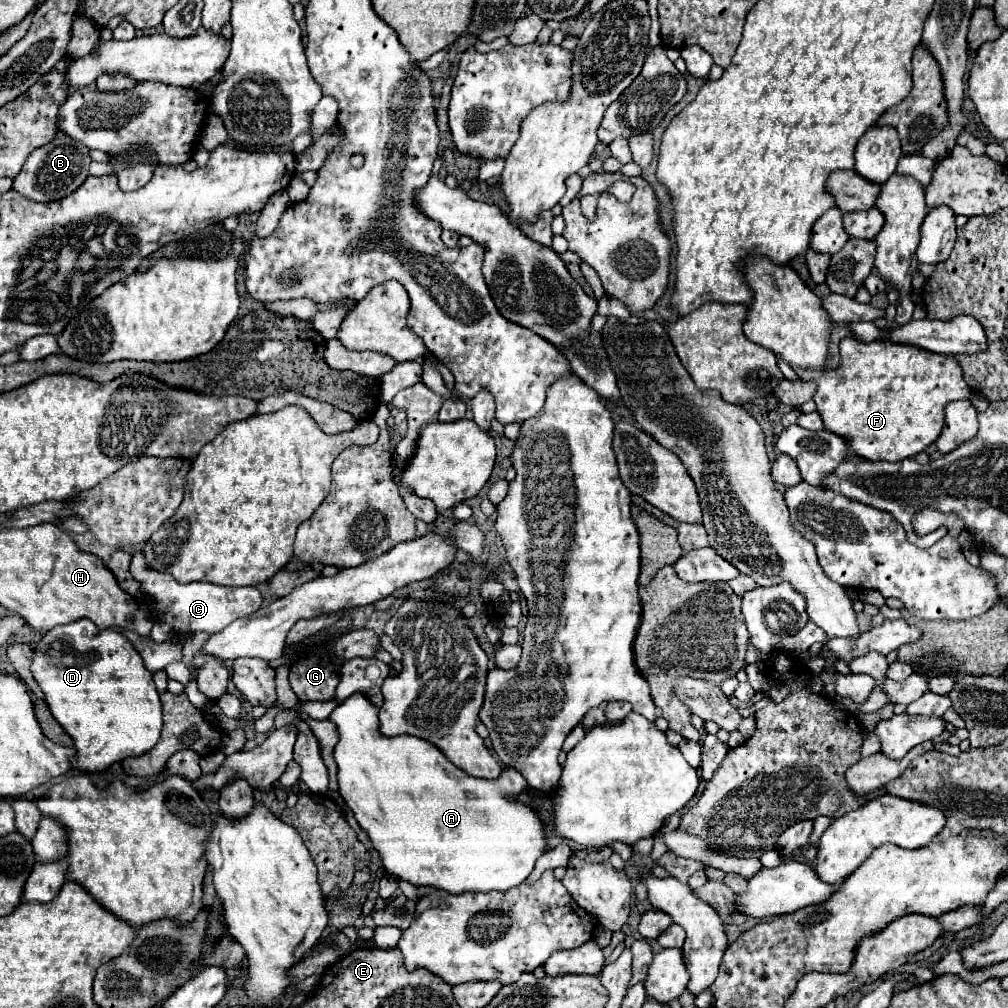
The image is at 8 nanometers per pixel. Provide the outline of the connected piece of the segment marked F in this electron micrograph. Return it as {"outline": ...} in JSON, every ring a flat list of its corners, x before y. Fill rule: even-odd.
{"outline":[[846,336,840,342,840,364,834,370,818,372,817,370,794,368,798,377,816,384,814,402,824,420,824,428,850,440,852,450,866,460,886,460,900,462,912,458,926,450,942,432,944,426,944,406,952,400,966,400,972,394,972,388,964,380,962,366,954,356,934,354,918,346,896,344,888,338,872,340,870,344]]}

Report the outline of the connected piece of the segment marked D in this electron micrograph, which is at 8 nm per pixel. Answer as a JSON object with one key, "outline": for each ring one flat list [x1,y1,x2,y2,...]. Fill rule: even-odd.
{"outline":[[76,620,64,626,56,626,50,632,46,632,36,644,30,670,34,680,44,692,44,700,50,712,74,740,78,770,84,772,106,770,114,762,148,752,160,738,164,720,152,672,144,668,140,654,132,648,132,644,128,644,128,640,120,632,112,628,100,630,90,620]]}

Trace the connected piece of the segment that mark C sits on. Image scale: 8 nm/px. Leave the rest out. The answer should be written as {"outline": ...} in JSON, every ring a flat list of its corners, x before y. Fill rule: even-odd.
{"outline":[[136,552,132,556,130,574,134,580,140,582,140,590,152,598,156,620,158,620,158,616,166,618,176,636,190,636,198,630,208,632,208,634,218,634,228,624,232,624,236,618,248,616,248,614,256,612,256,608,262,606,262,594,258,592,258,588,252,588,252,586,228,588,228,586,218,586,212,582,180,584,174,580,174,576,148,568,146,556,142,552]]}

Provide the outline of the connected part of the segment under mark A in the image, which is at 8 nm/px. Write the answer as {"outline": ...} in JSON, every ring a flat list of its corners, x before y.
{"outline":[[360,692,336,706,328,720,336,724,340,738,334,748,340,784,338,792,370,836,382,858,384,870,390,876,414,886,434,886,448,892,504,892,530,876,536,860,548,846,546,826,530,806,516,800,518,794,528,790,526,778,516,768,504,768,494,780,472,778,426,740,410,735,384,736,378,726,378,706]]}

